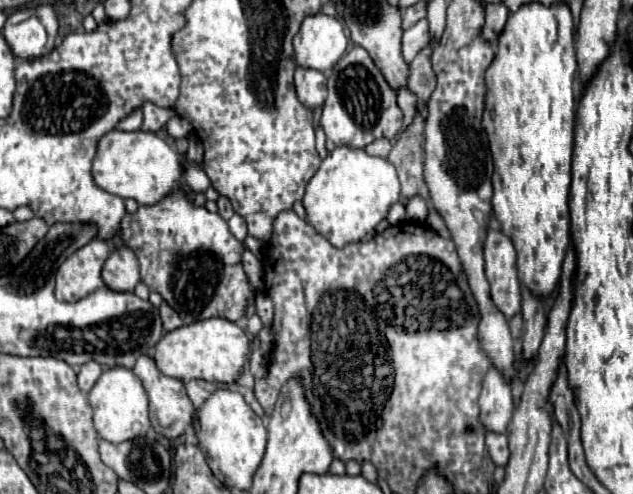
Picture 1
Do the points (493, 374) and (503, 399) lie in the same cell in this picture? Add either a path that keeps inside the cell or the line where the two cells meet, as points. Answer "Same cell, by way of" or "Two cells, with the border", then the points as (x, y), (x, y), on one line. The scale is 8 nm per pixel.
Same cell, by way of (498, 387)

